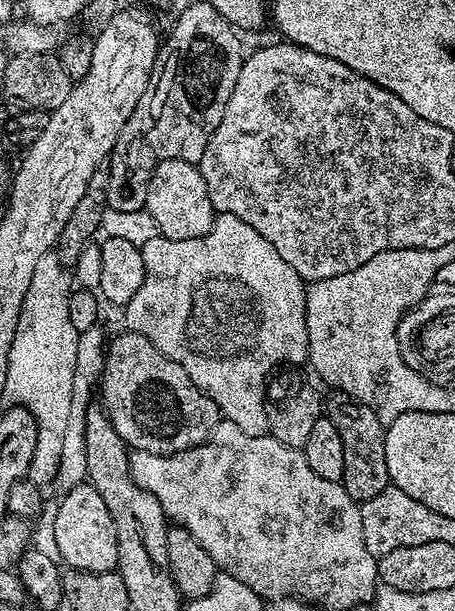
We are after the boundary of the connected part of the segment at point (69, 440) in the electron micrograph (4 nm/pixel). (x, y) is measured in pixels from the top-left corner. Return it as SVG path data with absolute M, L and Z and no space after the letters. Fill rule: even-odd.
M95 325L93 328L80 331L77 342L77 356L75 357L75 374L73 374L72 403L69 406L68 427L65 428L64 445L61 448L60 463L57 466L57 474L51 485L51 492L54 496L46 497L43 501L42 512L36 519L32 531L32 547L58 561L59 549L57 548L56 533L53 532L53 524L56 522L60 500L73 490L73 488L82 485L87 478L88 470L88 448L85 444L85 424L87 423L87 412L92 405L93 388L100 381L104 360L106 358L107 336L104 336L102 327Z

